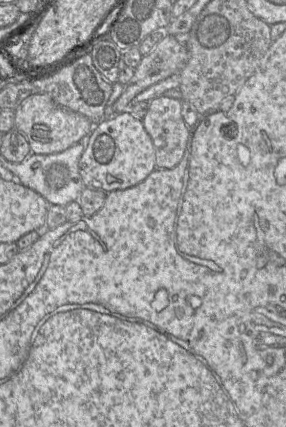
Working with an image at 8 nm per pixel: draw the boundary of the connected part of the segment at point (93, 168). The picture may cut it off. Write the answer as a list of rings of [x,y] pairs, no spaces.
[[[130,111],[107,116],[95,124],[79,161],[79,172],[85,187],[106,193],[138,185],[156,168],[153,141],[146,132],[142,120]]]

